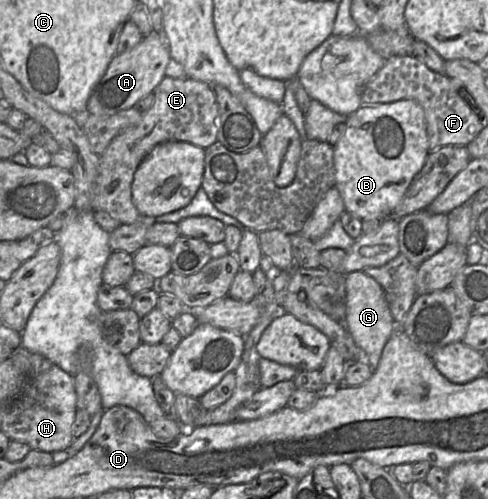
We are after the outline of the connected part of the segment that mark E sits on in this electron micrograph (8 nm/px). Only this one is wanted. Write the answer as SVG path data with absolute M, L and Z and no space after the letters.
M166 76L153 91L155 99L151 107L144 112L141 121L116 135L100 155L99 173L94 185L92 207L94 210L105 210L121 224L142 221L152 225L156 217L142 215L132 202L131 185L134 173L145 156L157 144L166 140L183 140L202 148L207 148L217 141L217 118L219 106L213 86L190 77L174 78Z

